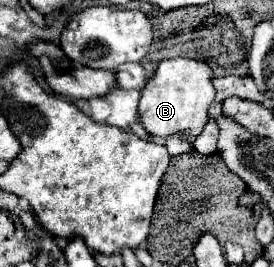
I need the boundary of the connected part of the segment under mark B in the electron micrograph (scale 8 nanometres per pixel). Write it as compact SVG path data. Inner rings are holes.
M181 56L161 60L159 68L149 78L139 98L139 116L145 130L161 138L185 132L187 138L193 142L207 124L209 106L215 100L215 88L211 80L213 80L213 70L201 60L191 60Z

